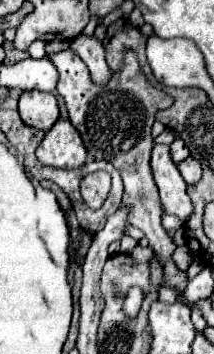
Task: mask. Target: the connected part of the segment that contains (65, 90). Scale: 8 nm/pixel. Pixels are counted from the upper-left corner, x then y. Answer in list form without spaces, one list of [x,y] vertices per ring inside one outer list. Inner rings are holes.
[[[71,49],[49,55],[49,59],[53,61],[53,65],[57,65],[57,71],[59,71],[57,91],[65,101],[69,121],[79,131],[87,153],[93,159],[109,161],[121,173],[121,179],[125,185],[121,207],[129,209],[127,225],[139,227],[145,233],[145,237],[149,239],[149,247],[155,251],[155,257],[165,261],[167,285],[175,285],[181,293],[187,279],[185,279],[185,273],[177,271],[175,263],[171,261],[175,245],[161,225],[163,209],[161,209],[159,193],[157,193],[157,187],[155,187],[155,181],[153,181],[151,169],[149,169],[149,153],[153,147],[151,127],[155,123],[155,113],[171,107],[173,97],[155,89],[147,81],[145,73],[137,61],[135,51],[125,51],[121,69],[111,73],[111,79],[107,81],[107,85],[93,85],[87,65]],[[89,105],[91,105],[91,119],[87,119]]]

